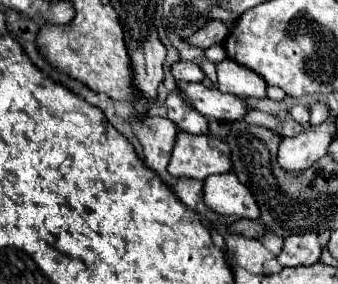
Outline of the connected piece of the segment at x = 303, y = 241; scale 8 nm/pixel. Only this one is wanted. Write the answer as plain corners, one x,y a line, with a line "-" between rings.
318,233
306,235
290,235
284,239
284,249
278,255
278,263
284,267
298,267
298,265
314,265
320,261
322,243

